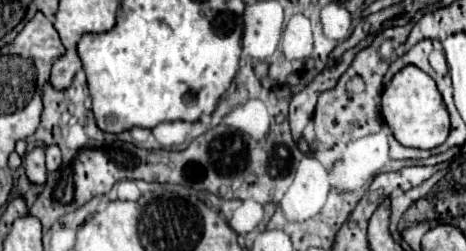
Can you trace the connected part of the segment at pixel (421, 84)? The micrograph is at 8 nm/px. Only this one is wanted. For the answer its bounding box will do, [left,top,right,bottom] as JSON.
[380,65,450,149]

